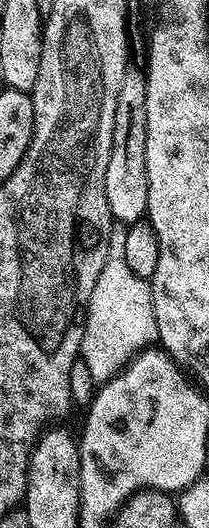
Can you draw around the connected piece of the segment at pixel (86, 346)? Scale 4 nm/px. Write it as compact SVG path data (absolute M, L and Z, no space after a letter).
M114 224L109 236L107 259L95 291L91 291L89 307L85 314L85 334L81 340L80 356L85 359L91 377L96 383L116 377L139 353L144 353L157 341L157 324L153 306L153 287L146 278L131 271L123 259L123 243L127 239L126 226Z

